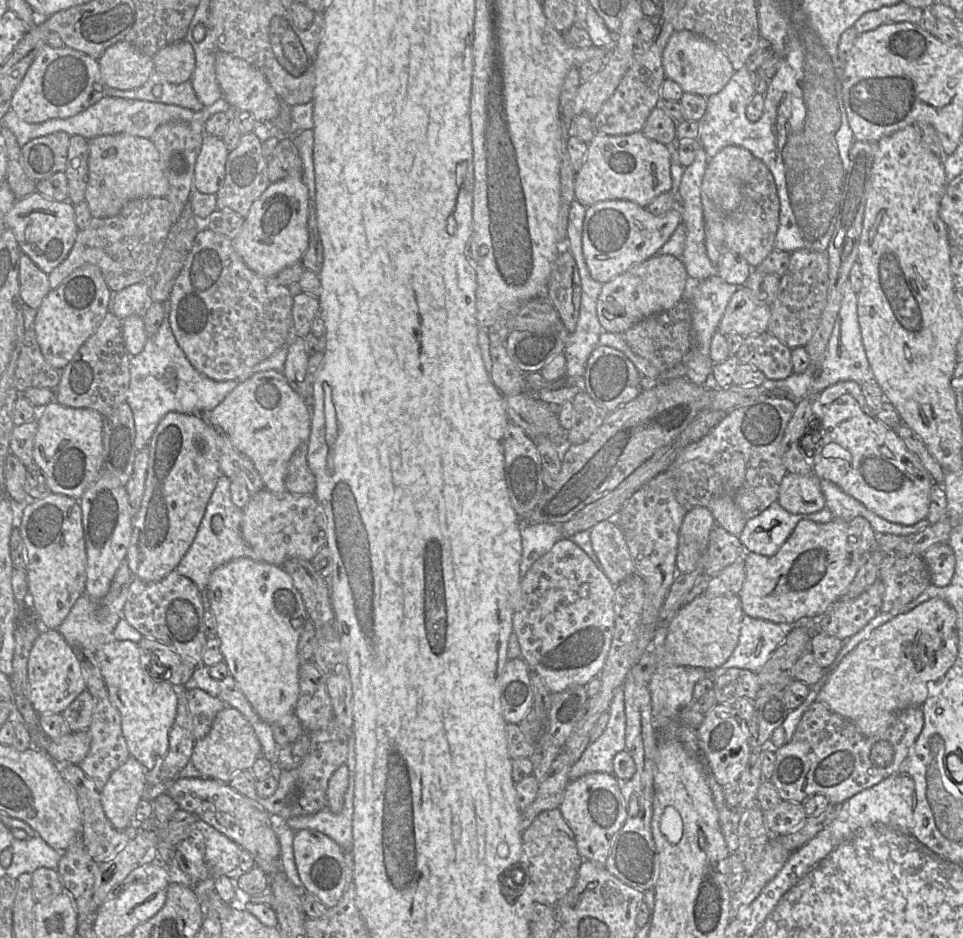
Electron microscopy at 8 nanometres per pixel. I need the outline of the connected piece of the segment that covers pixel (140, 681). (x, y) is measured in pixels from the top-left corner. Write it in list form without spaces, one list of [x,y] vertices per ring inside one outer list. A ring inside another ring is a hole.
[[[112,639],[95,652],[112,705],[121,716],[121,728],[130,756],[147,770],[161,766],[169,748],[169,731],[175,721],[178,688],[170,682],[155,681],[143,669],[139,644]]]

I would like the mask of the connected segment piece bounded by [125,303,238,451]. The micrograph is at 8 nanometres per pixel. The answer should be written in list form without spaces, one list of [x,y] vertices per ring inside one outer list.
[[[164,304],[164,318],[158,332],[147,339],[143,351],[130,358],[130,384],[125,402],[129,404],[133,412],[135,423],[135,447],[142,450],[148,446],[159,422],[169,412],[195,414],[202,416],[216,408],[238,383],[234,380],[214,381],[198,372],[189,362],[182,349],[179,347],[169,322],[170,305]]]

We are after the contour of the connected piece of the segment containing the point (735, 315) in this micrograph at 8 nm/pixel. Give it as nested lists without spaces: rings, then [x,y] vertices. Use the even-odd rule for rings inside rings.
[[[746,286],[732,295],[718,326],[725,335],[747,337],[767,332],[770,306],[757,301]]]

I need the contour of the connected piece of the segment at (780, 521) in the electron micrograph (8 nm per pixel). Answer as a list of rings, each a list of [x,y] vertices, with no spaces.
[[[774,502],[759,515],[748,518],[738,538],[745,551],[771,557],[788,539],[799,521],[828,523],[832,519],[827,508],[812,514],[792,514]]]

